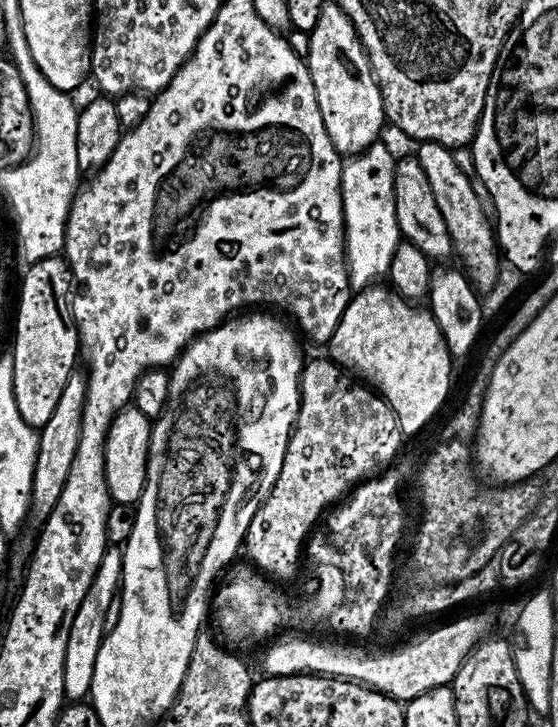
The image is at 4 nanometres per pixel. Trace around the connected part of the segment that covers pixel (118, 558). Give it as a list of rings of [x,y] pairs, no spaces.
[[[109,547],[102,562],[98,566],[98,574],[94,574],[94,582],[90,582],[90,590],[86,590],[86,598],[78,606],[78,614],[70,622],[66,639],[62,644],[64,653],[64,692],[72,702],[80,702],[92,691],[94,678],[94,662],[98,658],[98,650],[102,646],[106,629],[110,624],[110,617],[114,612],[114,605],[120,591],[120,577],[124,575],[124,554],[119,547]]]

